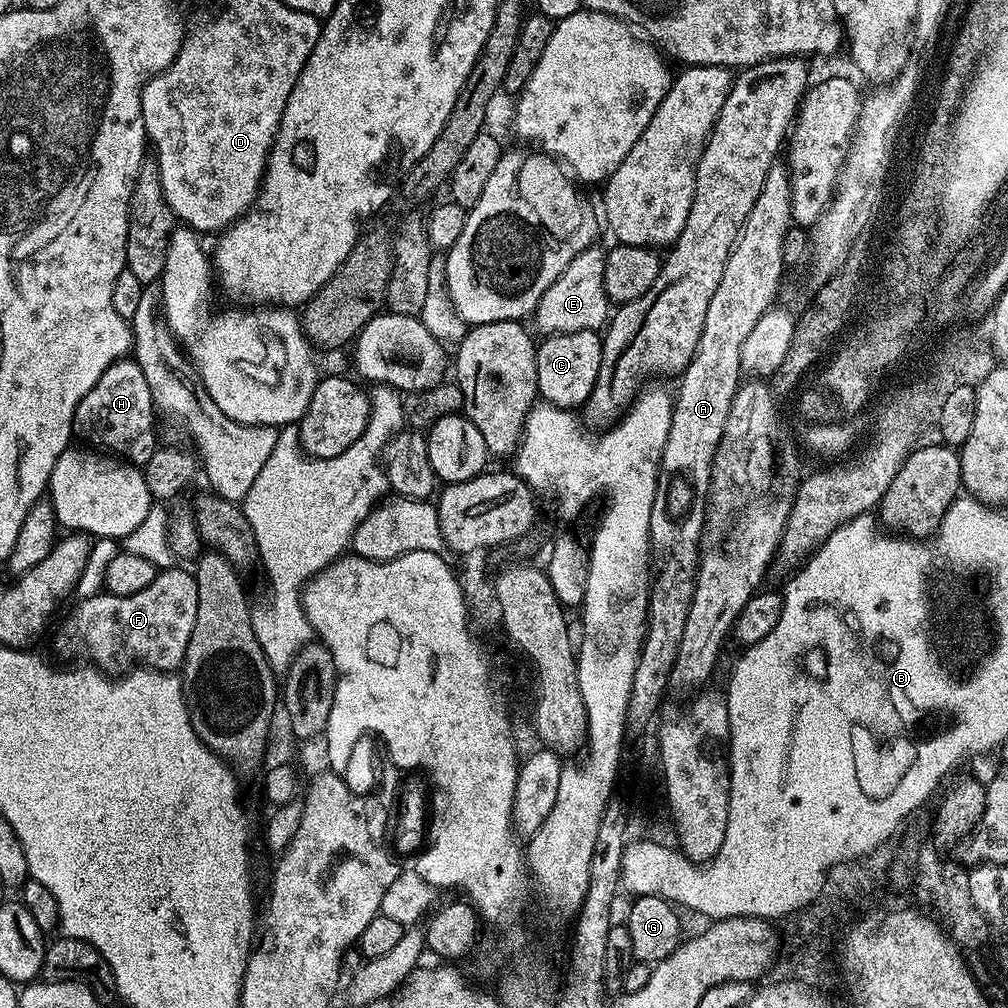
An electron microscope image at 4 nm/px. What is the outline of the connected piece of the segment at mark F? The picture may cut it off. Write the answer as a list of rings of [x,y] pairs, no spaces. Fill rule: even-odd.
[[[173,566],[167,567],[163,570],[157,571],[156,577],[144,590],[140,590],[136,594],[130,594],[128,597],[118,597],[109,594],[97,594],[95,596],[83,597],[79,602],[80,605],[65,618],[60,624],[60,629],[56,632],[56,648],[64,656],[89,656],[91,663],[97,669],[103,670],[105,673],[113,674],[120,668],[120,656],[129,656],[132,660],[137,660],[137,665],[146,668],[155,668],[157,672],[172,672],[179,669],[184,662],[184,655],[186,654],[186,646],[190,642],[190,630],[194,630],[194,618],[198,618],[198,582],[195,575],[191,571],[183,572],[183,567]]]

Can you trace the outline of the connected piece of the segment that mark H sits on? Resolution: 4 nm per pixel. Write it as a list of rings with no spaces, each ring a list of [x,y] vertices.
[[[121,358],[104,371],[82,402],[78,402],[72,419],[72,431],[77,441],[123,458],[130,464],[142,466],[150,462],[158,447],[156,436],[152,433],[152,412],[152,395],[150,386],[146,386],[142,366],[138,366],[135,359]]]

